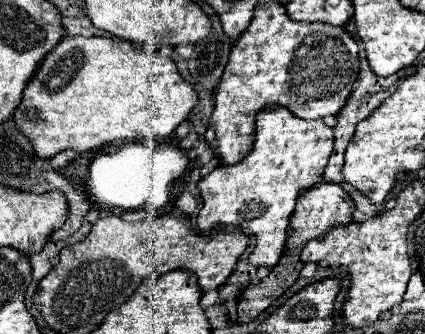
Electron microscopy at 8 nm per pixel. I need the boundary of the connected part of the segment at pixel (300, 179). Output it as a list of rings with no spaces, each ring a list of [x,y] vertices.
[[[263,108],[257,114],[257,130],[255,130],[255,144],[251,154],[241,160],[239,164],[233,166],[217,166],[211,174],[199,180],[197,188],[203,198],[203,208],[197,216],[197,226],[199,230],[211,230],[221,224],[233,224],[239,226],[243,232],[255,236],[255,248],[253,254],[249,256],[249,264],[261,268],[273,268],[281,252],[285,248],[285,238],[287,238],[287,224],[289,216],[295,208],[297,198],[313,188],[319,180],[323,180],[323,170],[329,162],[329,156],[333,152],[333,130],[323,124],[323,120],[303,120],[291,114],[287,108]]]

